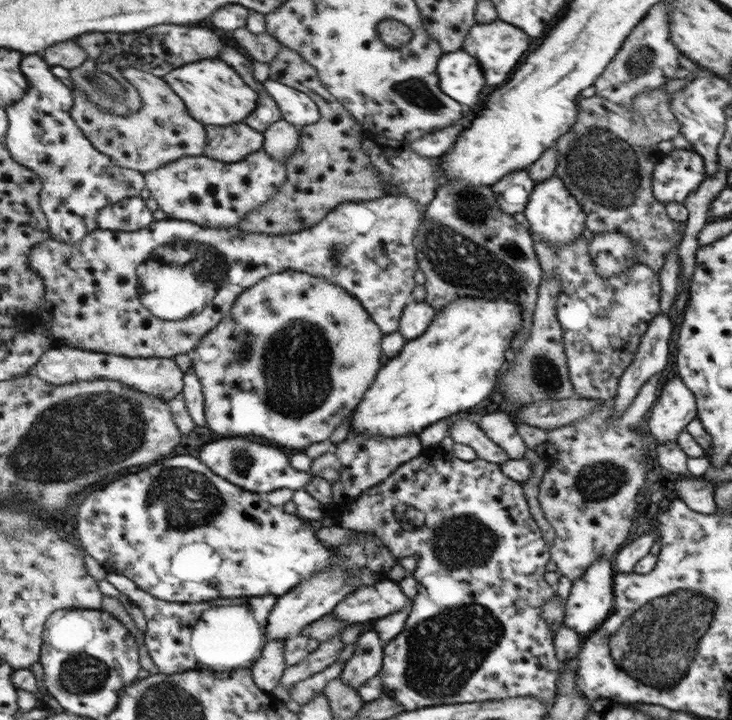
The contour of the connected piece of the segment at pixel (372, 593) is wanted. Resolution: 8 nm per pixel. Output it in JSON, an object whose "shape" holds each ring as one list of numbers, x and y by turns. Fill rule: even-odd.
{"shape":[[388,578,377,584,357,588,331,614,340,622,346,622,346,625,356,625,387,617,411,604,412,601,400,589,399,582]]}

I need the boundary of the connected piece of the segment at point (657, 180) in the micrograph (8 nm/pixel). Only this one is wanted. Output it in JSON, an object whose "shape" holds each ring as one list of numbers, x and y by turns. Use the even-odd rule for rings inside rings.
{"shape":[[693,149,674,150,655,164,653,195,656,200,684,204,690,194,703,187,708,172,706,162]]}

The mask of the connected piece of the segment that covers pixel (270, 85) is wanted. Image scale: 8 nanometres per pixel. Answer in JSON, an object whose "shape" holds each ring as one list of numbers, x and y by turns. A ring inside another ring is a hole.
{"shape":[[270,79,264,81,263,85,276,101,281,118,286,122,298,128,321,122,318,105,301,90]]}

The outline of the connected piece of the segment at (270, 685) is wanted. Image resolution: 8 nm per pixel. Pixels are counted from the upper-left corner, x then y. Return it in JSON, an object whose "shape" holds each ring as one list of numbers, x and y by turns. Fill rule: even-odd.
{"shape":[[285,640,267,641,260,658,251,668,252,676,260,689,272,692,279,684,283,672,287,669,283,655]]}

